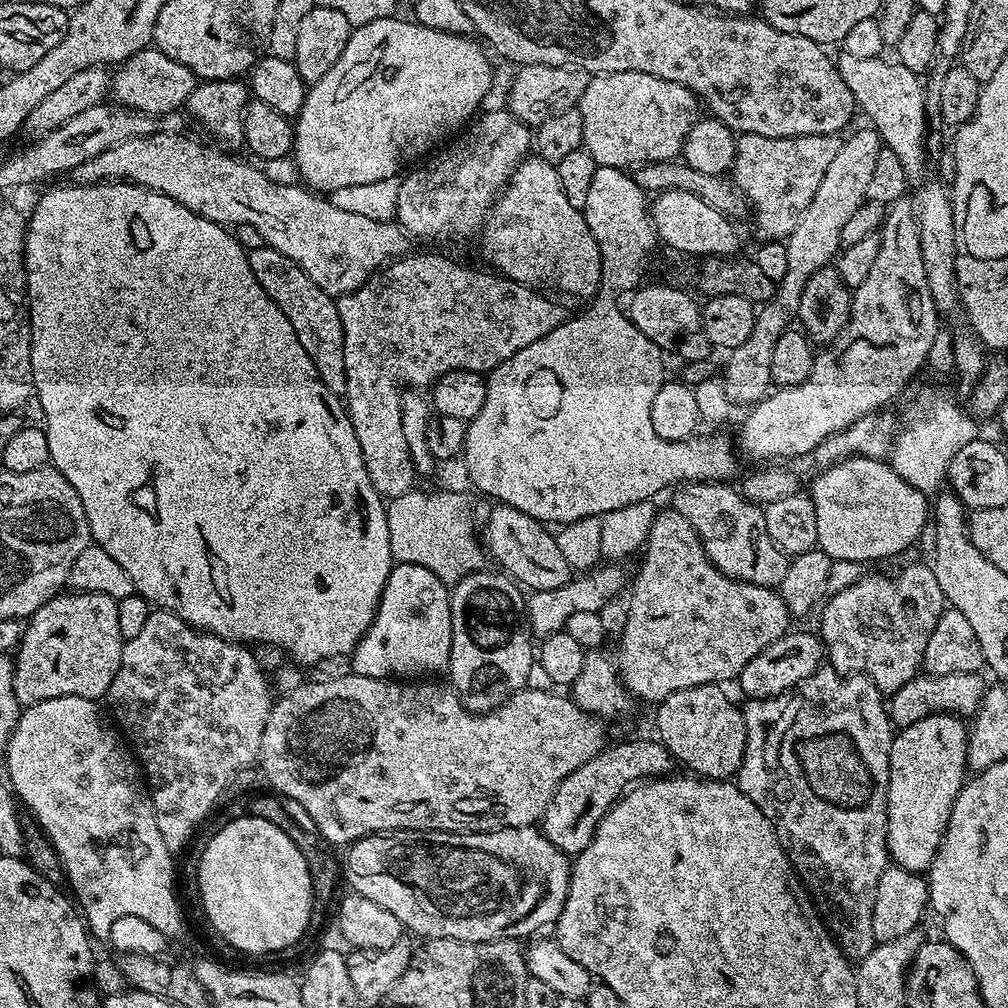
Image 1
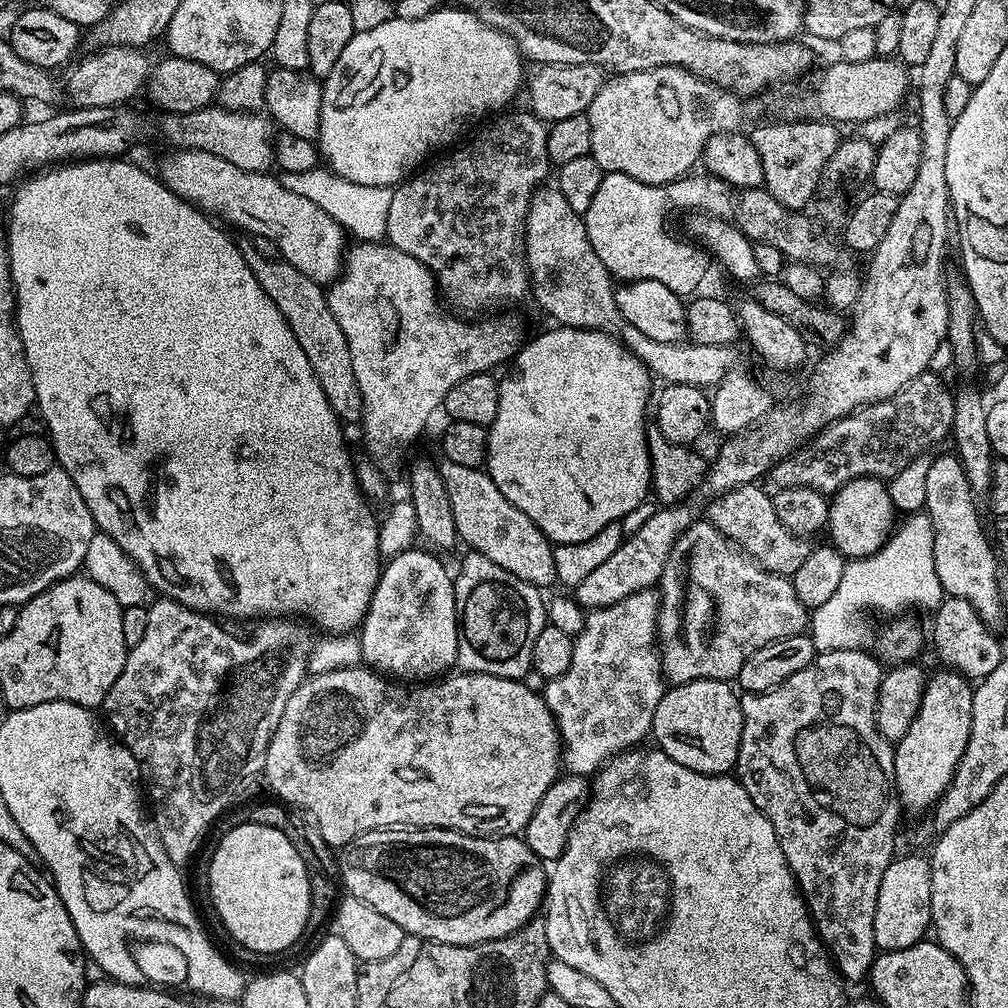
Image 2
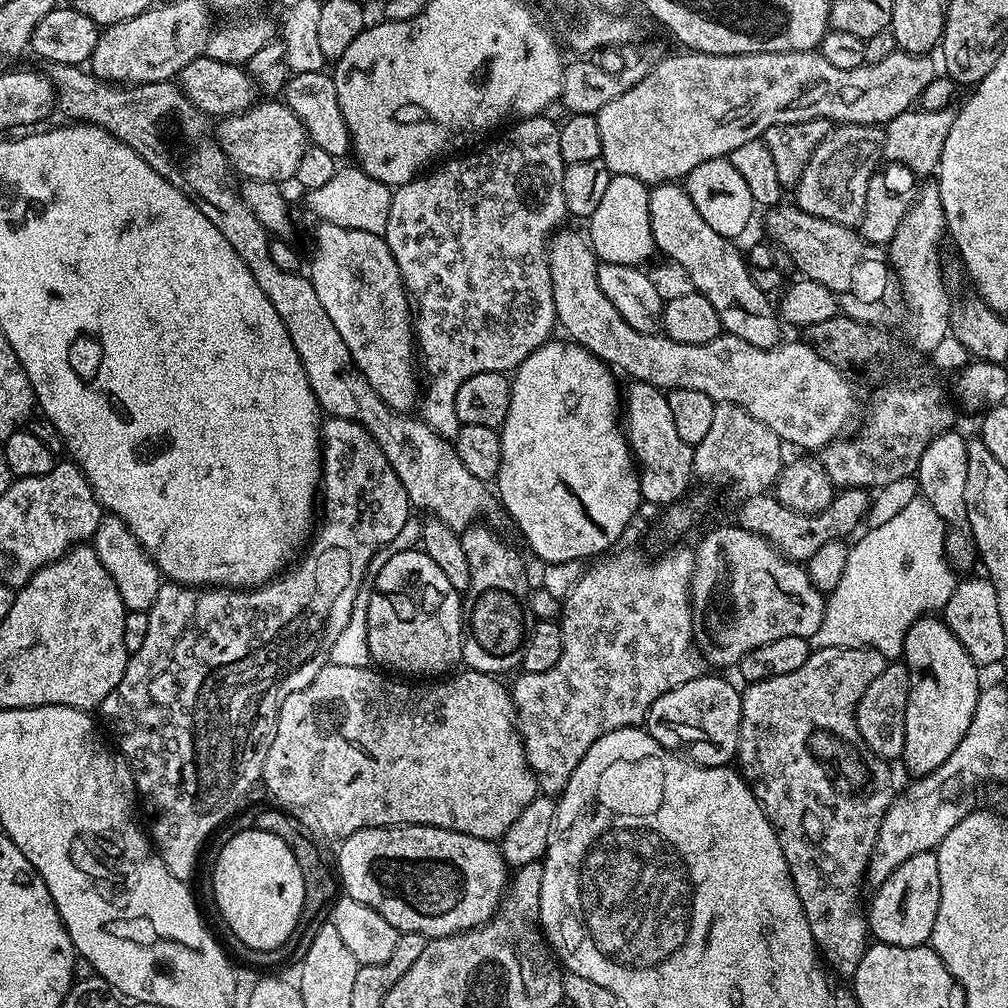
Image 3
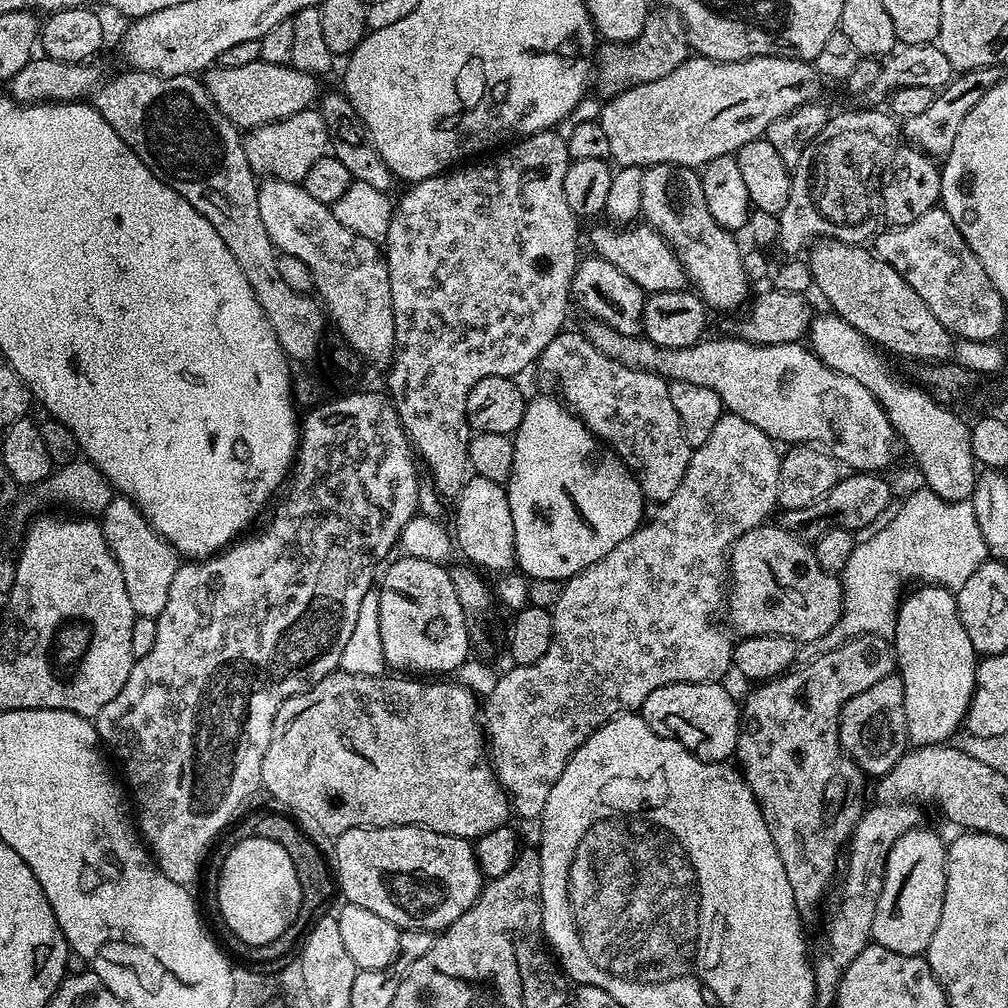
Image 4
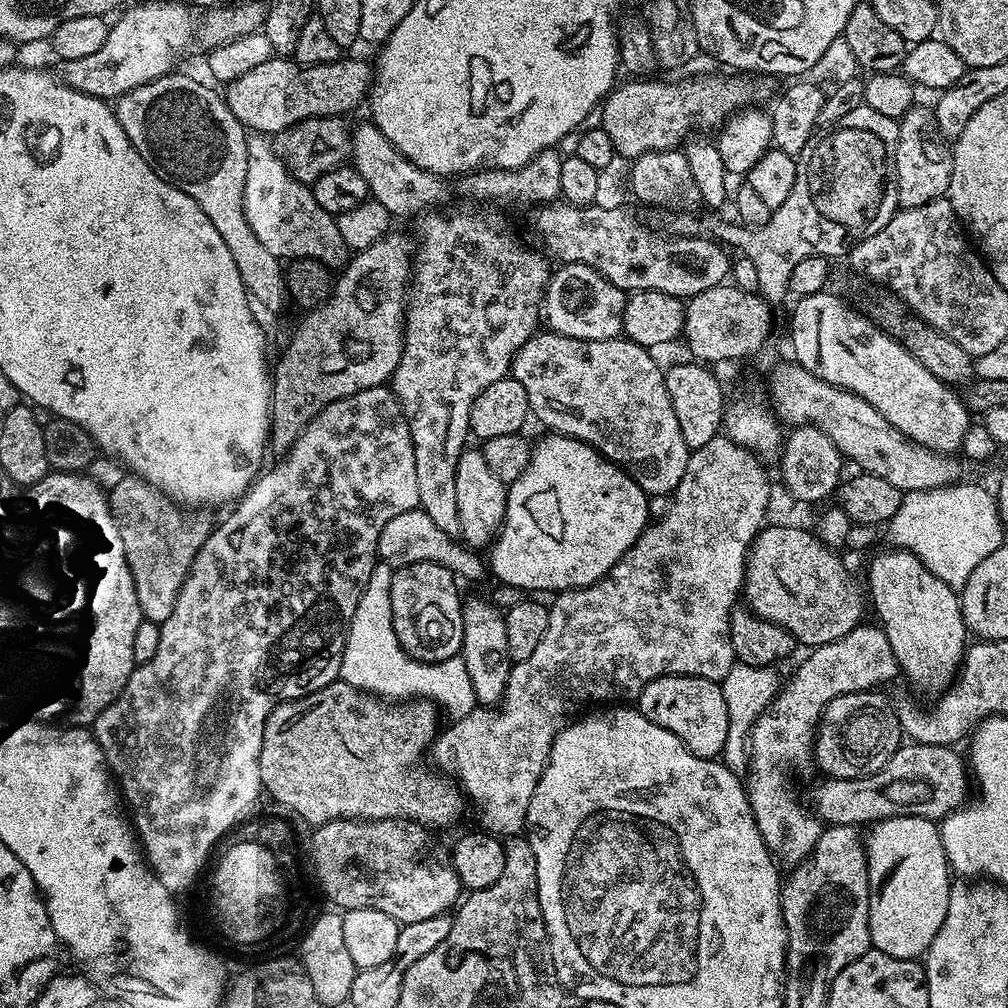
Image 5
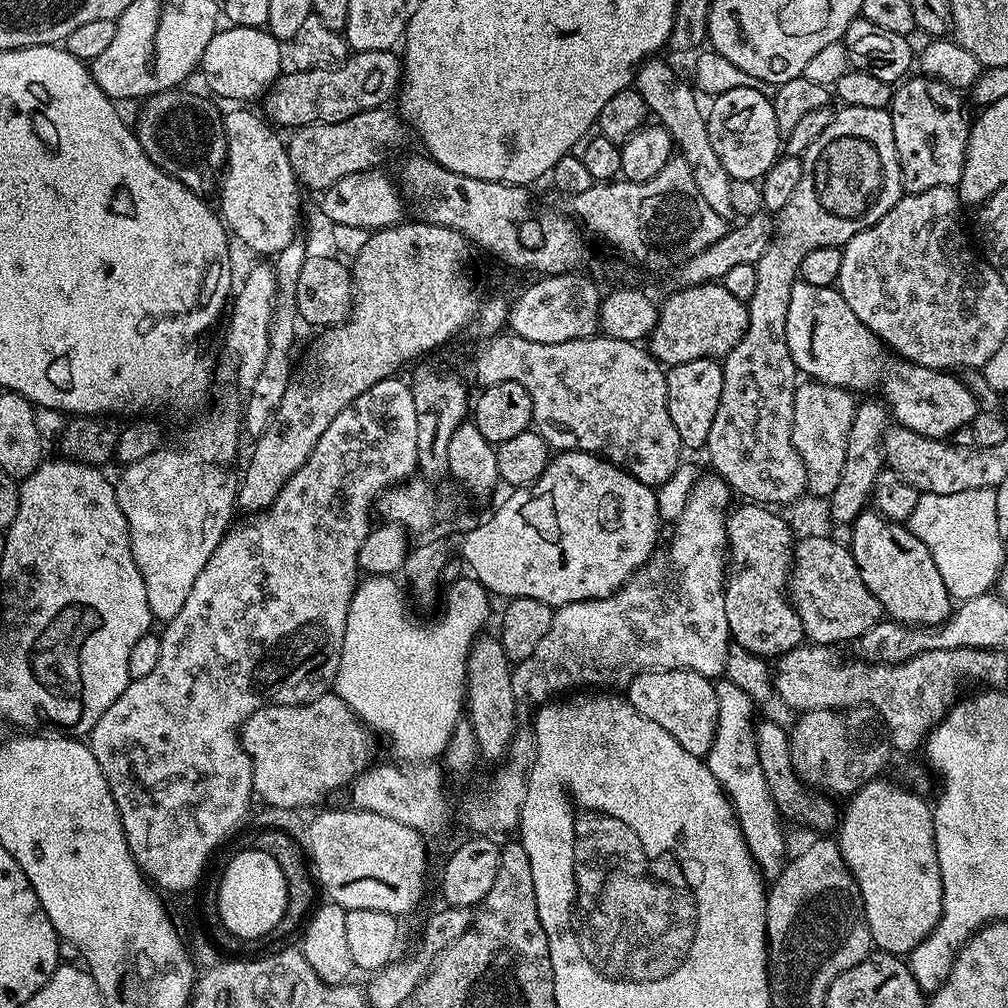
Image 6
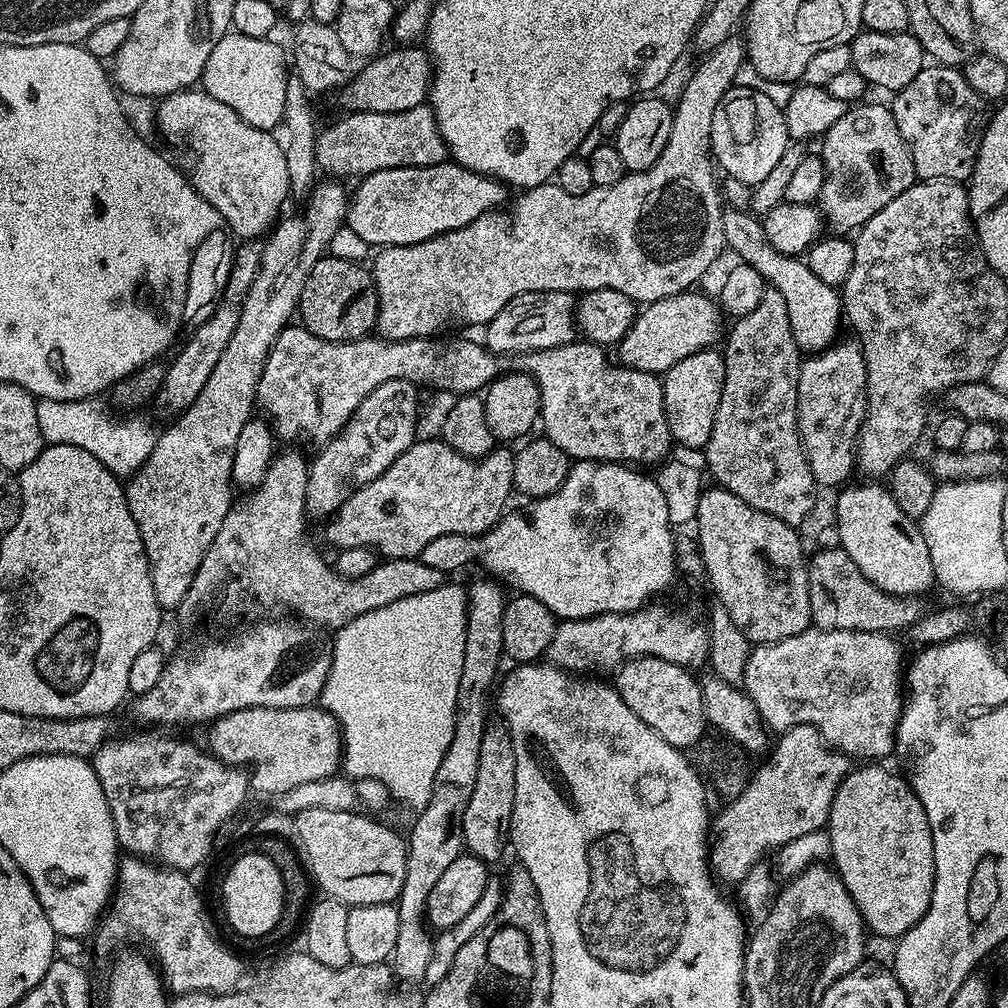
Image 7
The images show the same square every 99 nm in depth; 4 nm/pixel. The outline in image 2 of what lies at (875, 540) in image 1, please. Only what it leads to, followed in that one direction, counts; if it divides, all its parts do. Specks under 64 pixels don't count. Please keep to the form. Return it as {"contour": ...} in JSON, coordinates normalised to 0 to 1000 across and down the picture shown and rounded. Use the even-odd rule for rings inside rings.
{"contour":[[[856,472],[839,478],[824,493],[821,501],[819,528],[825,531],[824,543],[830,544],[838,554],[862,552],[876,542],[887,527],[891,509],[876,476]]]}

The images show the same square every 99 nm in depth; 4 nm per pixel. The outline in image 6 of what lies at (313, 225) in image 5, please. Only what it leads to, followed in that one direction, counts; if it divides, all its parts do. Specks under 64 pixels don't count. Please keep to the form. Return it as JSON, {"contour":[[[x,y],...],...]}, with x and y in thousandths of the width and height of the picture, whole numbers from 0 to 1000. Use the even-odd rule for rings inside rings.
{"contour":[[[230,105],[227,111],[223,110],[221,112],[222,117],[222,136],[226,142],[226,158],[222,160],[222,166],[220,168],[220,175],[223,175],[223,179],[218,183],[218,206],[216,202],[216,210],[220,215],[225,229],[229,231],[231,235],[234,234],[243,242],[246,246],[251,246],[254,250],[259,250],[259,255],[266,256],[275,250],[279,250],[284,244],[288,244],[288,240],[295,237],[296,230],[294,230],[294,225],[298,222],[298,194],[297,190],[300,190],[299,184],[296,182],[292,169],[288,165],[288,157],[286,156],[286,149],[283,140],[278,139],[279,132],[275,130],[273,126],[257,110],[249,111],[249,106],[246,105]]]}

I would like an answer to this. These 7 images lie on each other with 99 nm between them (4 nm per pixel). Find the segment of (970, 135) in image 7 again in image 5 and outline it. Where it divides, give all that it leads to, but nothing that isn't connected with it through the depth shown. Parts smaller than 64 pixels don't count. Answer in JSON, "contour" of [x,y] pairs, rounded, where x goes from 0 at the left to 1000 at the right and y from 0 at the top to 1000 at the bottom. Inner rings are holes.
{"contour":[[[914,105],[905,106],[898,115],[894,115],[891,122],[893,132],[889,142],[889,188],[893,197],[893,206],[906,206],[907,204],[919,204],[919,200],[927,200],[939,195],[942,185],[942,173],[944,172],[944,148],[941,140],[929,125],[929,116]]]}

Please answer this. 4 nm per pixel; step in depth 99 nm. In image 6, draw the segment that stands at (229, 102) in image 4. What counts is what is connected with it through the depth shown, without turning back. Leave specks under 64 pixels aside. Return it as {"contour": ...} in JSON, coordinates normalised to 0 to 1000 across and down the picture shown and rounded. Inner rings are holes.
{"contour":[[[392,51],[349,52],[332,67],[283,70],[261,96],[260,111],[271,124],[285,129],[302,127],[306,123],[339,121],[368,107],[382,106],[386,102],[384,99],[392,100],[400,77],[399,60]]]}

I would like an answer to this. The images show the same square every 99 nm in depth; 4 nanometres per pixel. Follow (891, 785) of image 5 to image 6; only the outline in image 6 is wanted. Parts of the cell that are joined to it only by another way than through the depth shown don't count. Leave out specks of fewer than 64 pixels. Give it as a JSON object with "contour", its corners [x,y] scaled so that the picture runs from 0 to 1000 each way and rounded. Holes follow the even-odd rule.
{"contour":[[[755,713],[749,719],[749,732],[752,754],[760,772],[760,780],[771,804],[779,814],[791,813],[802,821],[807,821],[810,827],[825,827],[831,821],[831,802],[824,789],[813,784],[807,784],[794,773],[794,769],[786,762],[784,740],[782,739],[783,723],[769,719],[768,716]]]}

